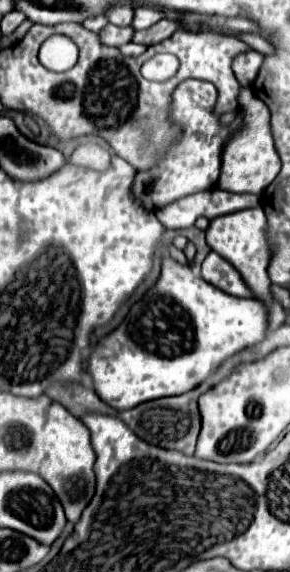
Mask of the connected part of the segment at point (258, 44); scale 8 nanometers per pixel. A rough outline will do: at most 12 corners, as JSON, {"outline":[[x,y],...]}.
{"outline":[[241,34],[243,42],[261,54],[273,54],[273,46],[257,34]]}

